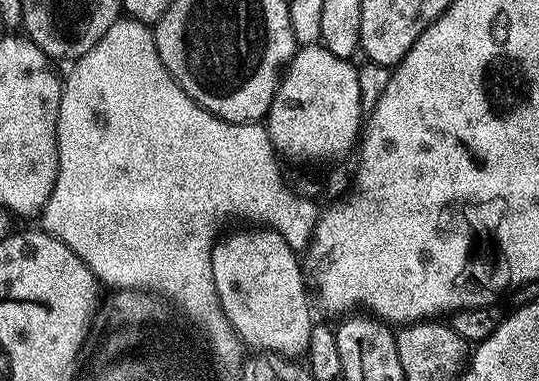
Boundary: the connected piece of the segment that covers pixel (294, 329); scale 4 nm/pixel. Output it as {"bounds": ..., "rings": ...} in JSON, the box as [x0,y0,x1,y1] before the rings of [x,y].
{"bounds":[213,228,313,359],"rings":[[[247,228],[244,231],[244,234],[231,234],[228,238],[226,235],[215,246],[213,280],[223,315],[230,322],[232,331],[249,345],[256,346],[256,351],[298,359],[306,355],[313,325],[312,303],[309,301],[309,287],[303,276],[300,255],[277,232],[262,228]]]}

